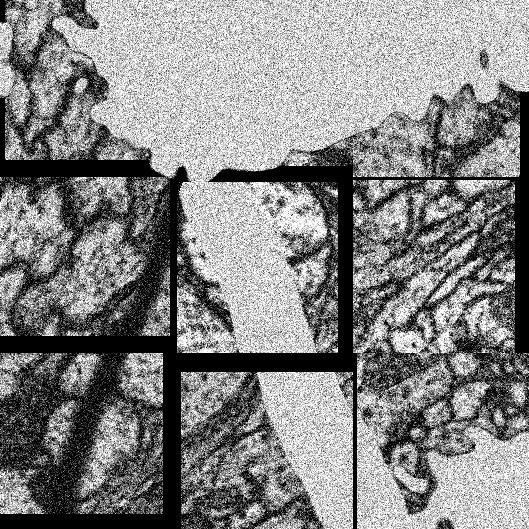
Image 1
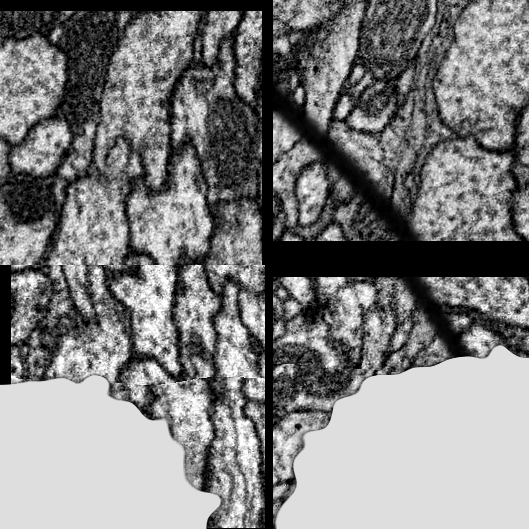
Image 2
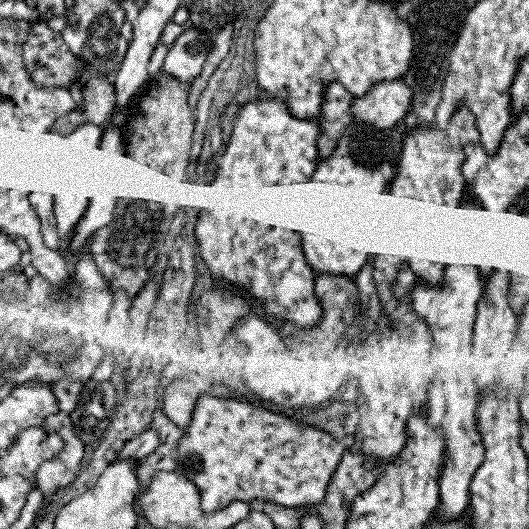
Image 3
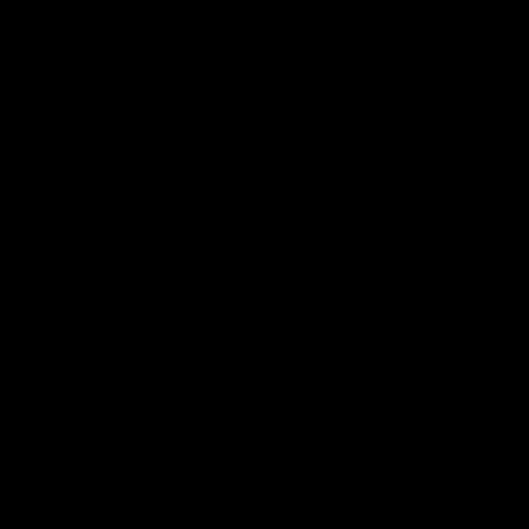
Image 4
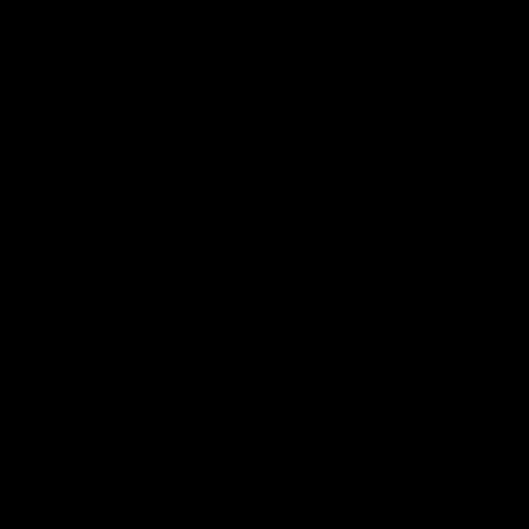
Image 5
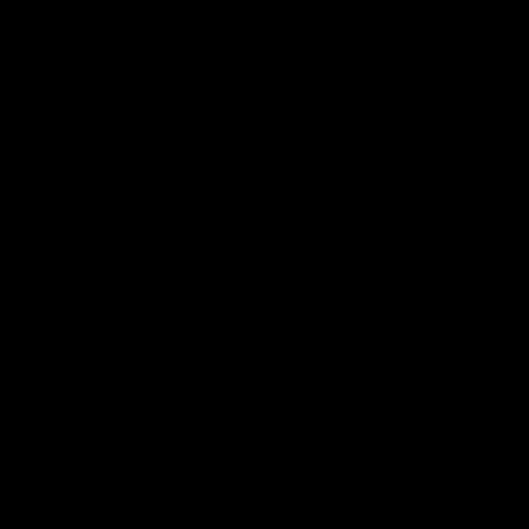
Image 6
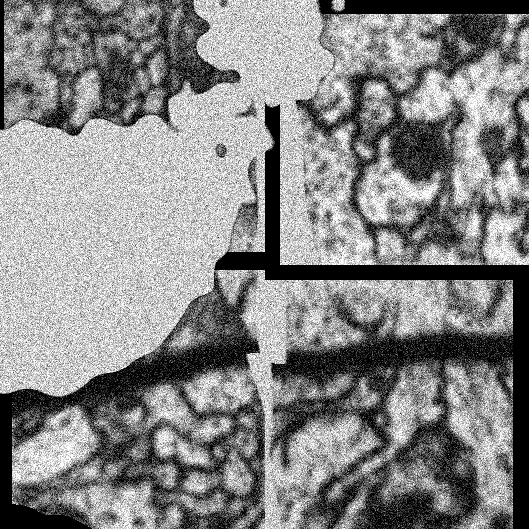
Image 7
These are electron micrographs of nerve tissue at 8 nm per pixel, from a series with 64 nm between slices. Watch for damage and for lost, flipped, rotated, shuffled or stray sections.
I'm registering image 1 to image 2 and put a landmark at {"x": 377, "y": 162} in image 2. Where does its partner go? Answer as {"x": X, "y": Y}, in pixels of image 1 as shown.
{"x": 234, "y": 463}

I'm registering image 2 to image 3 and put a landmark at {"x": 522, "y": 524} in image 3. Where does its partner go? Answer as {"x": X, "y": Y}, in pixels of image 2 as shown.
{"x": 256, "y": 494}

